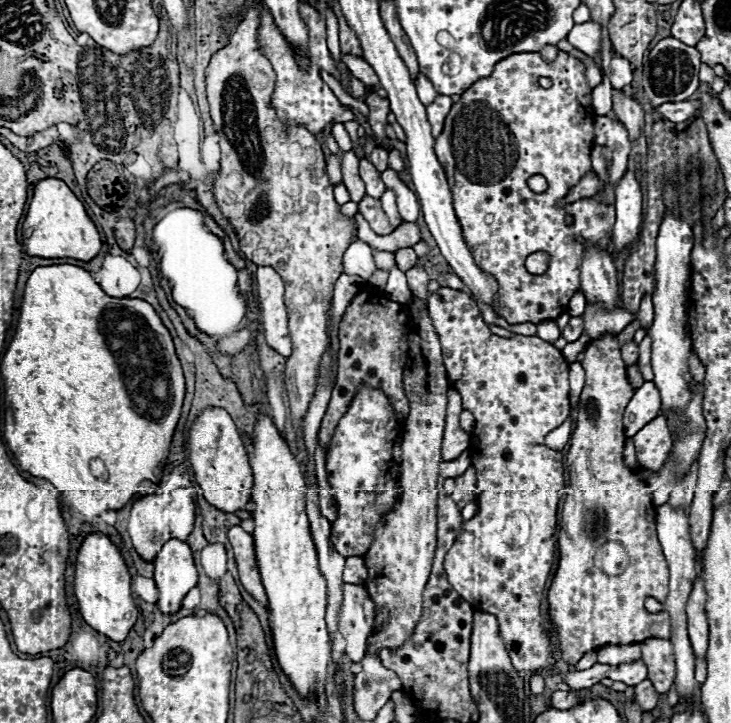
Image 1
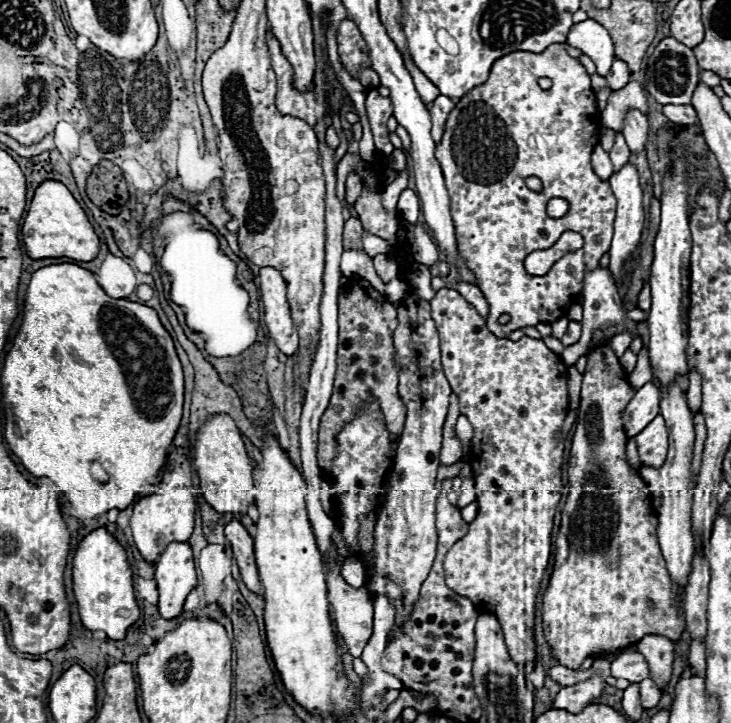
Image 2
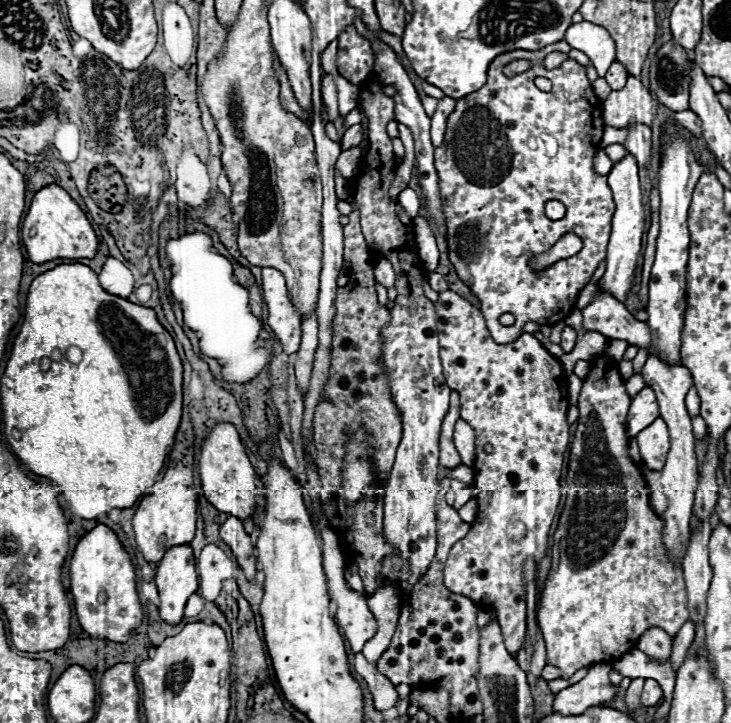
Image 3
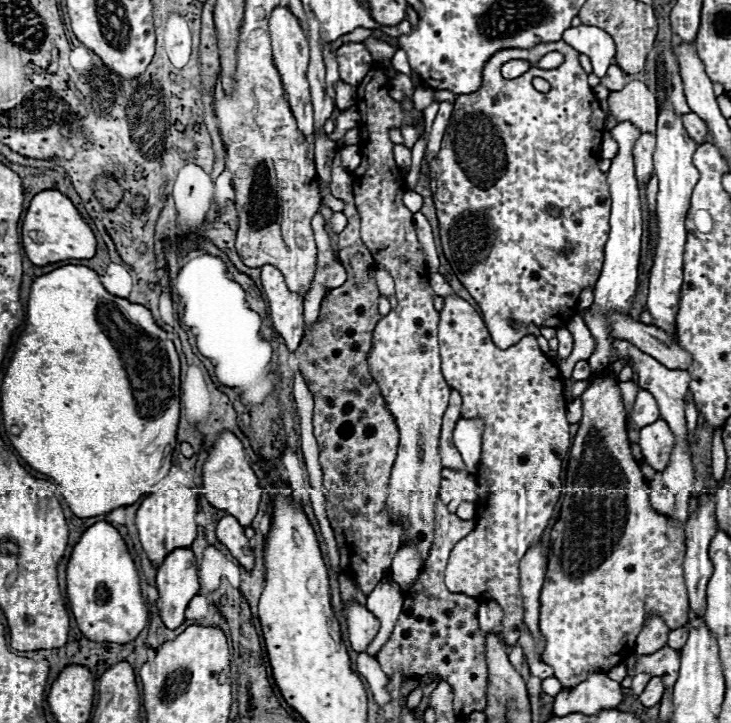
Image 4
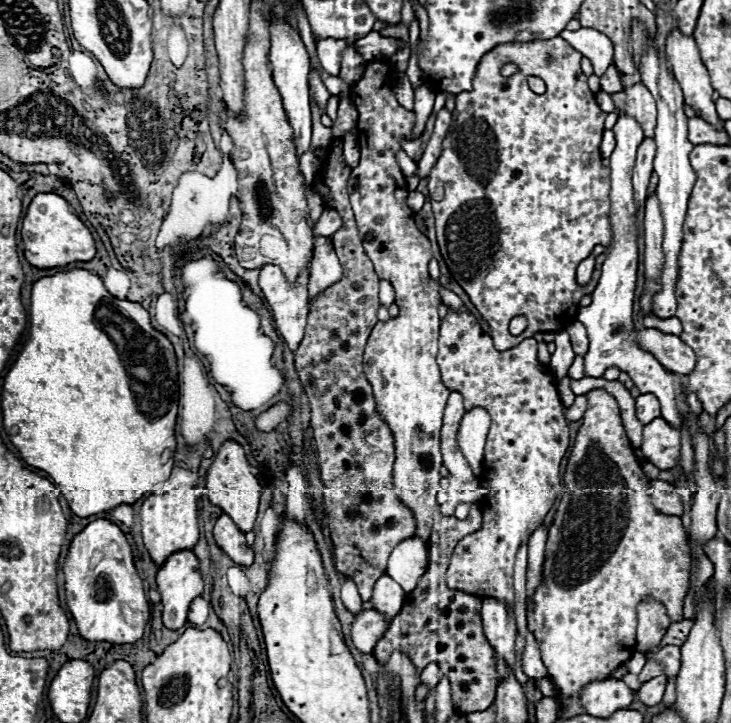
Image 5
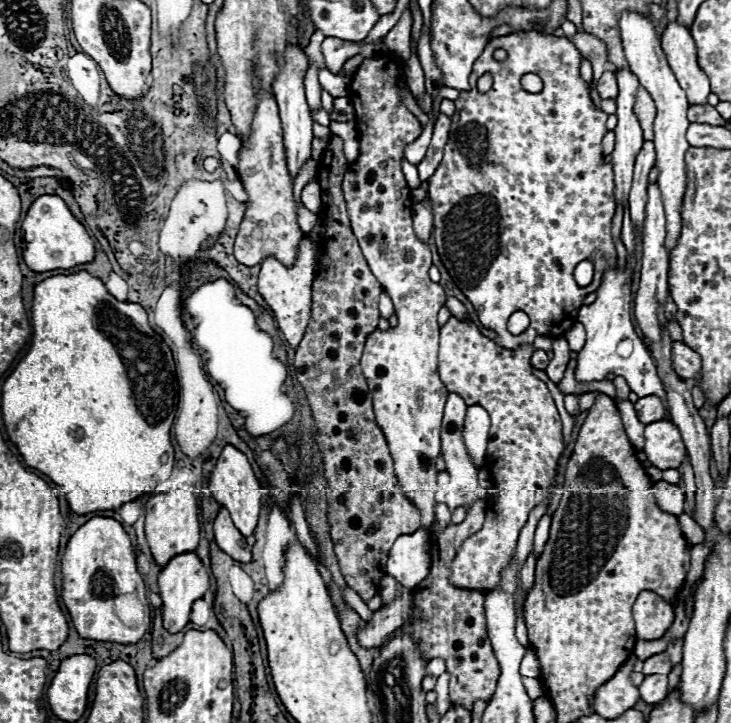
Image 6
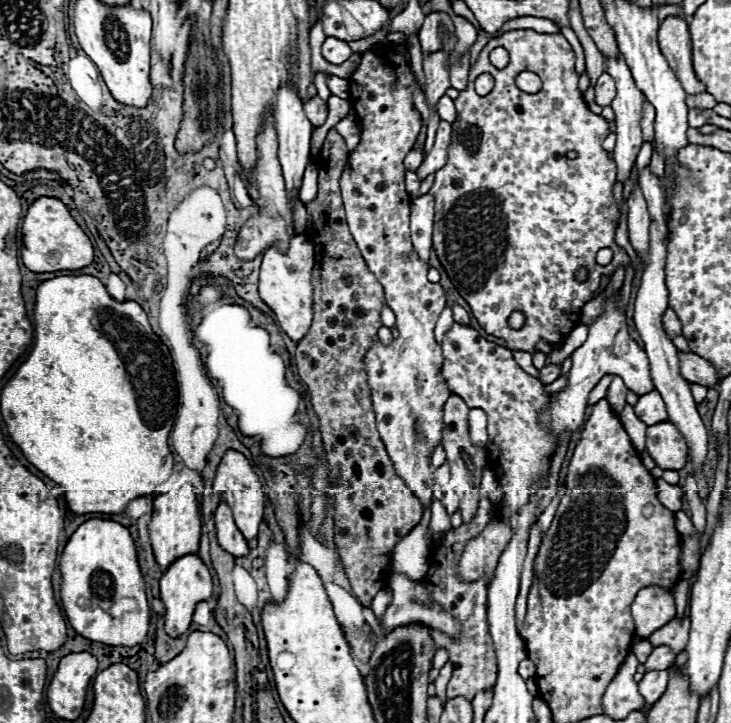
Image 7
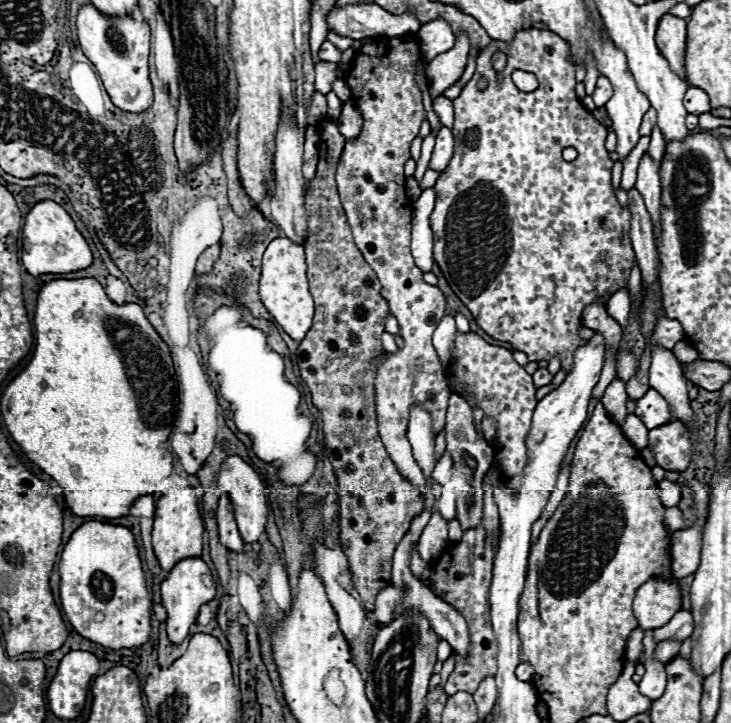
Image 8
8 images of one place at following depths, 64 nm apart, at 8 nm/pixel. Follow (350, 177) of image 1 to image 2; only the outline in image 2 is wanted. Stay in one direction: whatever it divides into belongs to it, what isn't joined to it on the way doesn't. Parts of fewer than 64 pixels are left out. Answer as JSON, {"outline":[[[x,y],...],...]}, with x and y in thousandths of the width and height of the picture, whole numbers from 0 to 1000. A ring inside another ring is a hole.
{"outline":[[[479,241],[476,243],[476,249],[473,249],[473,279],[476,282],[484,282],[487,279],[487,274],[492,271],[492,266],[495,266],[495,249],[492,249],[492,243],[490,241]]]}

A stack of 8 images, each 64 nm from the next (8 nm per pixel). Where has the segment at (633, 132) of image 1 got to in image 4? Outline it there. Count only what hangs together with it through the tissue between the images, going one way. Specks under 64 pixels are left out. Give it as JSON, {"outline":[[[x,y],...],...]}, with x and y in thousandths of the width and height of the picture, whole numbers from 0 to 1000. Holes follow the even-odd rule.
{"outline":[[[878,183],[867,199],[867,230],[870,230],[870,249],[873,257],[884,254],[892,243],[892,213],[897,207],[895,185]]]}

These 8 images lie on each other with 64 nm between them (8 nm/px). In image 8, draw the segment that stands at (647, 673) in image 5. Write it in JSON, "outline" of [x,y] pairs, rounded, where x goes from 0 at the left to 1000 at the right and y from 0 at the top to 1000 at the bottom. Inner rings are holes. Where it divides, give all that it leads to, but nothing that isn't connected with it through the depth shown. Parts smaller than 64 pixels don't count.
{"outline":[[[906,885],[900,893],[897,893],[897,902],[895,907],[903,913],[903,916],[917,916],[930,899],[930,888],[922,888],[922,885]]]}

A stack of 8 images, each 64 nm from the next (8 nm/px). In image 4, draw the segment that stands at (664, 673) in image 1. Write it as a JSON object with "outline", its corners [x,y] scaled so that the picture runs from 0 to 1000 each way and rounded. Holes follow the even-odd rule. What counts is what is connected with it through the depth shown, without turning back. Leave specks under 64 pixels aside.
{"outline":[[[886,852],[870,882],[870,905],[895,905],[897,899],[908,896],[914,874],[917,871],[903,852]]]}

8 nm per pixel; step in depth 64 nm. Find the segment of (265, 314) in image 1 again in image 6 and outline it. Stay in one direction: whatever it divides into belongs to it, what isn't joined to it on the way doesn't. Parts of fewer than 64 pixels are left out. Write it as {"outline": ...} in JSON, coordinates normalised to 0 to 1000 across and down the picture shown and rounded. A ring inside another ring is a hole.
{"outline":[[[419,326],[410,332],[408,354],[399,368],[389,368],[375,354],[367,354],[358,362],[358,373],[353,382],[353,401],[356,401],[358,412],[364,415],[364,420],[372,426],[380,454],[386,456],[386,462],[391,465],[397,479],[402,479],[402,481],[410,476],[410,470],[419,459],[419,451],[424,445],[424,437],[427,437],[424,420],[427,420],[430,371],[432,371],[432,335],[424,326]]]}

